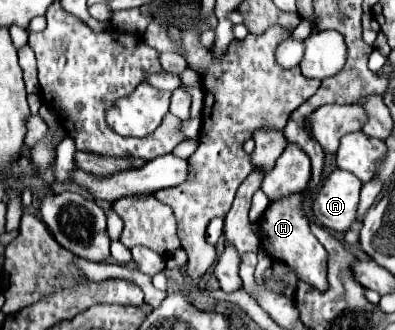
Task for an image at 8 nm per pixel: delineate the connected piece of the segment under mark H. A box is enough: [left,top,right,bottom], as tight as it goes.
[261,193,327,291]

